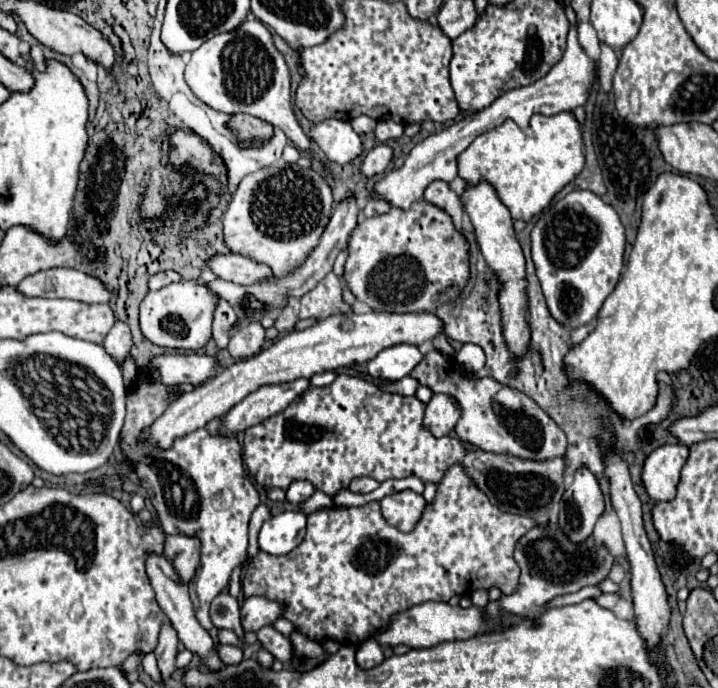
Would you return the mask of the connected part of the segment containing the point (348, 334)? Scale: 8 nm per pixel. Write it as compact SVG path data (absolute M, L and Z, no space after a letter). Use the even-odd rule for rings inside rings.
M356 301L350 313L330 315L304 331L292 331L258 355L222 369L220 375L194 387L194 391L184 393L180 399L170 403L164 415L156 419L156 423L146 429L142 437L160 445L162 449L168 449L176 437L204 427L214 417L224 417L236 403L240 403L246 395L260 389L262 385L294 381L300 377L310 379L316 373L362 365L386 347L398 343L422 345L424 341L432 341L442 331L444 323L434 313L376 313L365 303Z

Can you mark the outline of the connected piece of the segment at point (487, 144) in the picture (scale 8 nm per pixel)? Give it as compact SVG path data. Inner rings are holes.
M558 113L552 117L532 115L528 129L520 129L514 121L504 121L496 129L478 135L464 153L458 155L458 175L468 183L488 181L500 201L510 209L512 219L530 221L552 197L568 185L584 167L582 125L574 113Z

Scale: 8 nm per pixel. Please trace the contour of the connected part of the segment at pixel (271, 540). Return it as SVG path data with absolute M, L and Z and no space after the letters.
M292 509L272 515L262 523L258 545L270 555L286 555L302 543L306 535L306 513Z

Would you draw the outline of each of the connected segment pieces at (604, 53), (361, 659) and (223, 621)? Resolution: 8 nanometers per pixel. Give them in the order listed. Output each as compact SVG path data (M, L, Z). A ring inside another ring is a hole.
M600 43L600 67L598 67L598 79L600 79L600 87L604 93L610 93L612 89L612 75L618 67L618 57L612 51L612 47Z
M368 639L368 641L364 641L364 643L358 647L356 663L358 663L360 669L372 669L372 667L380 665L382 661L384 661L382 647L378 645L376 639Z
M220 593L212 601L210 617L218 629L232 629L240 639L244 639L242 625L240 625L240 607L230 593Z

